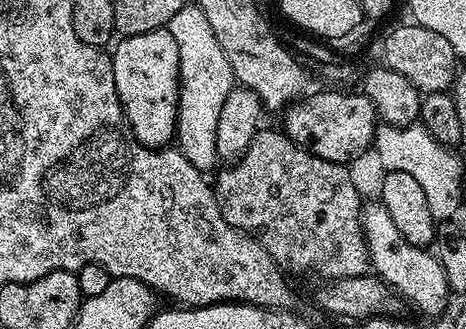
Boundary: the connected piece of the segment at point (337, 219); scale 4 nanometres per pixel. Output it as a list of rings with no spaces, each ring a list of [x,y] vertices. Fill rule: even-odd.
[[[260,129],[250,141],[246,153],[239,156],[234,165],[225,167],[228,168],[214,179],[220,216],[231,227],[259,241],[268,256],[281,268],[289,272],[309,271],[312,275],[321,275],[324,281],[369,274],[368,243],[364,240],[360,224],[362,198],[345,164],[318,157],[311,149],[288,138],[283,130]]]

